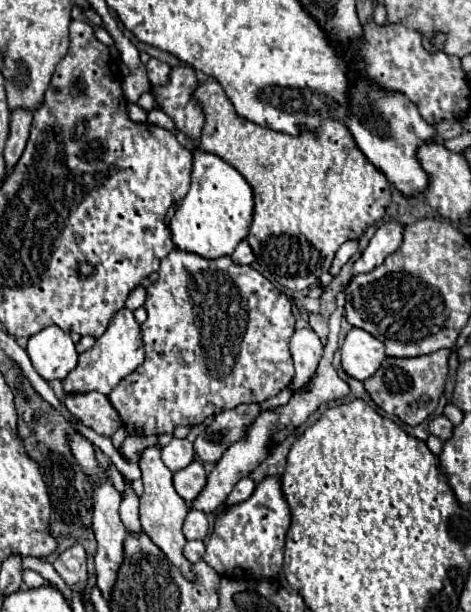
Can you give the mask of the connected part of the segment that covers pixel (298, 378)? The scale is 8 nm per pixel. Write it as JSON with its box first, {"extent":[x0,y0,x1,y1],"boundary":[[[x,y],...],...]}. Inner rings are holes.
{"extent":[289,327,323,389],"boundary":[[[311,327],[297,329],[293,333],[291,355],[293,355],[293,361],[295,361],[295,377],[289,383],[289,389],[299,389],[313,377],[317,363],[323,355],[323,343]]]}

